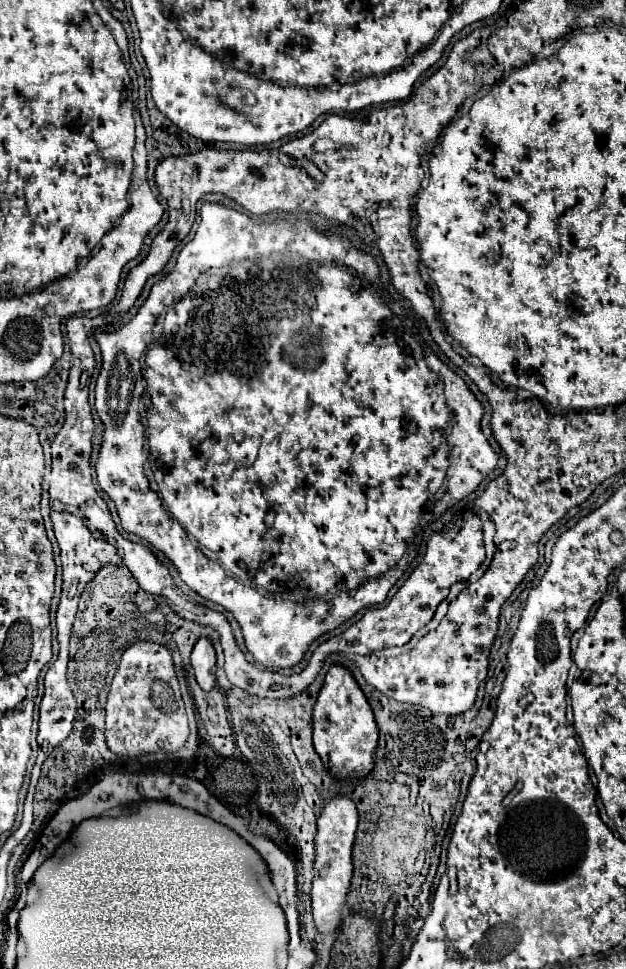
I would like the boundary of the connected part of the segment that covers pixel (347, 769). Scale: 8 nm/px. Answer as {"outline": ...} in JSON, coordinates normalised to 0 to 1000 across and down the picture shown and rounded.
{"outline":[[[543,685],[527,687],[518,708],[508,714],[502,727],[502,774],[514,782],[521,795],[537,803],[569,803],[581,801],[597,791],[597,776],[604,766],[604,749],[594,731],[565,702],[562,693]]]}

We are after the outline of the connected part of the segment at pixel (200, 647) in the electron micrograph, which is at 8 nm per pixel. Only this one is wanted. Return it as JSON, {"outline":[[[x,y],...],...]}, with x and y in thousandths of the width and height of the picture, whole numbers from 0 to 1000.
{"outline":[[[319,658],[307,671],[307,689],[316,706],[326,712],[339,712],[345,704],[345,673],[335,658]]]}

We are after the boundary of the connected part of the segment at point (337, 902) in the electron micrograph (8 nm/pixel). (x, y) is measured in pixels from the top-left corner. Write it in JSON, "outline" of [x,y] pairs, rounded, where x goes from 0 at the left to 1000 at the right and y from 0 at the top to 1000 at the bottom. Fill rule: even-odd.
{"outline":[[[534,821],[521,826],[518,836],[508,844],[505,861],[505,888],[502,888],[502,910],[498,910],[498,943],[505,958],[514,964],[537,962],[546,949],[546,935],[562,906],[562,871],[572,852],[572,838],[556,821]]]}

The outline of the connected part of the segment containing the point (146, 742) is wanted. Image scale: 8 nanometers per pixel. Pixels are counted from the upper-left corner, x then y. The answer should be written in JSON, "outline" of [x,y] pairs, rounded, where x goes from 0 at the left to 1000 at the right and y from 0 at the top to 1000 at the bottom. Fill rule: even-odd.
{"outline":[[[233,660],[204,667],[179,700],[169,724],[173,772],[192,780],[278,776],[297,768],[297,762],[300,743],[272,671]]]}

